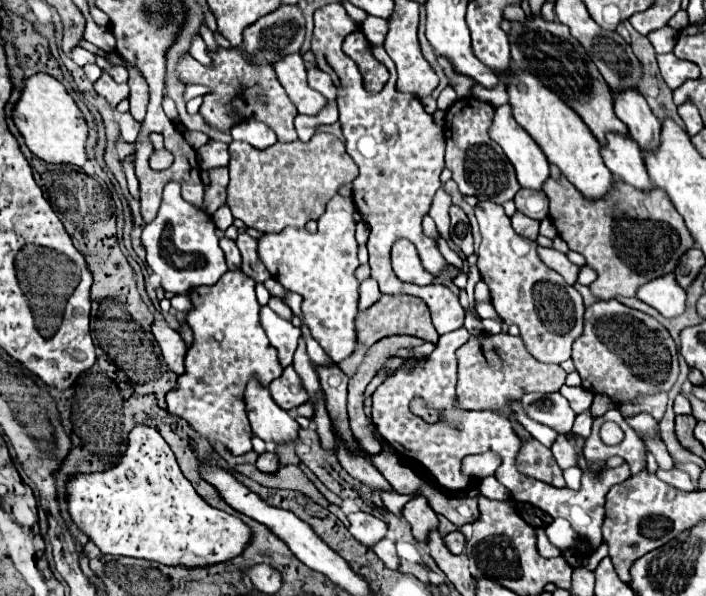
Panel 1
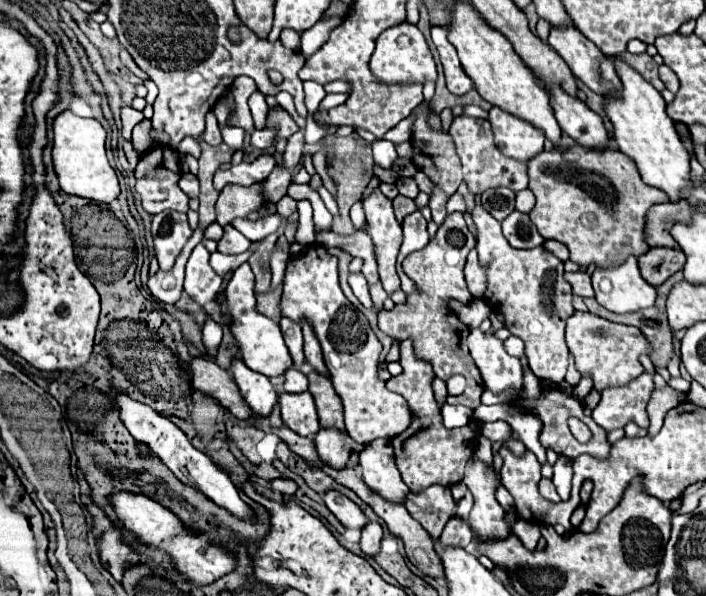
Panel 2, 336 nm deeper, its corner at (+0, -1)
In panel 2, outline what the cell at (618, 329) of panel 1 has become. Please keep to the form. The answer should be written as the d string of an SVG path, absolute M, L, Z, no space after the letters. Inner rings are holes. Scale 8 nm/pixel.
M576 311L566 325L566 343L570 353L574 355L576 369L582 377L590 377L594 381L596 391L604 391L612 385L626 385L634 381L638 375L642 375L644 367L640 363L640 355L650 355L652 345L644 337L644 333L638 327L612 323L604 317L598 317L594 313L582 313Z

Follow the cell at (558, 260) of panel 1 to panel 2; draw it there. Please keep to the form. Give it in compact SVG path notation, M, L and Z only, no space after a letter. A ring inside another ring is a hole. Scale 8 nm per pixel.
M566 271L564 277L572 285L574 295L580 295L580 297L592 297L594 295L592 281L590 281L590 275L586 271L574 271L574 273Z

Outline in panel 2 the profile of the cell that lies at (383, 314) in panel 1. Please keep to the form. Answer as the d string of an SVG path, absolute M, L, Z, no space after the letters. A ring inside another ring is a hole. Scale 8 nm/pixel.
M460 211L450 213L440 225L436 237L430 239L430 243L420 251L414 251L412 255L408 255L402 263L404 273L416 281L418 293L408 295L404 305L396 305L392 311L378 313L378 327L386 335L390 335L394 341L410 339L414 343L414 353L418 355L418 359L430 363L436 377L440 377L442 381L448 381L456 373L466 377L468 381L466 391L458 397L448 395L446 403L466 405L470 409L476 409L480 405L480 395L484 387L482 387L482 377L478 375L478 367L470 359L470 353L466 347L468 327L452 313L452 309L448 307L448 299L456 297L464 303L472 299L466 287L462 269L466 263L466 255L474 245L476 245L476 239L464 221L464 215Z

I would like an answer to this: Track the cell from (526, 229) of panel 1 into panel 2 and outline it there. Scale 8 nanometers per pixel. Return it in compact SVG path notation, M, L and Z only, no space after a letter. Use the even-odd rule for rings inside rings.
M514 211L508 215L506 221L502 221L502 231L508 243L516 249L532 249L544 243L542 235L538 235L534 223L530 221L528 215Z

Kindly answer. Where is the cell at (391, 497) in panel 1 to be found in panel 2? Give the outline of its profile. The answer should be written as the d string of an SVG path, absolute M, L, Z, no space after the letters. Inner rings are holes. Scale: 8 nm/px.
M320 429L314 437L314 443L318 455L322 455L322 461L330 463L334 469L346 467L348 455L362 449L362 445L354 443L346 433L340 433L338 429Z

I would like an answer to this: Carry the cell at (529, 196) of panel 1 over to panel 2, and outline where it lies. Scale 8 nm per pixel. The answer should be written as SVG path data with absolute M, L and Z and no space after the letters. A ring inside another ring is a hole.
M524 189L524 191L518 191L516 193L516 209L520 211L520 213L530 213L532 211L532 207L534 207L534 195L532 195L532 191L530 189Z

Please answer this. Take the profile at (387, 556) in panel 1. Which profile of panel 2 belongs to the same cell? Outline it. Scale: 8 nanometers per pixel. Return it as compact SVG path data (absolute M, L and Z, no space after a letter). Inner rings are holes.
M368 521L366 527L362 529L362 539L360 539L360 549L374 557L380 551L380 541L382 541L382 527L374 521Z

